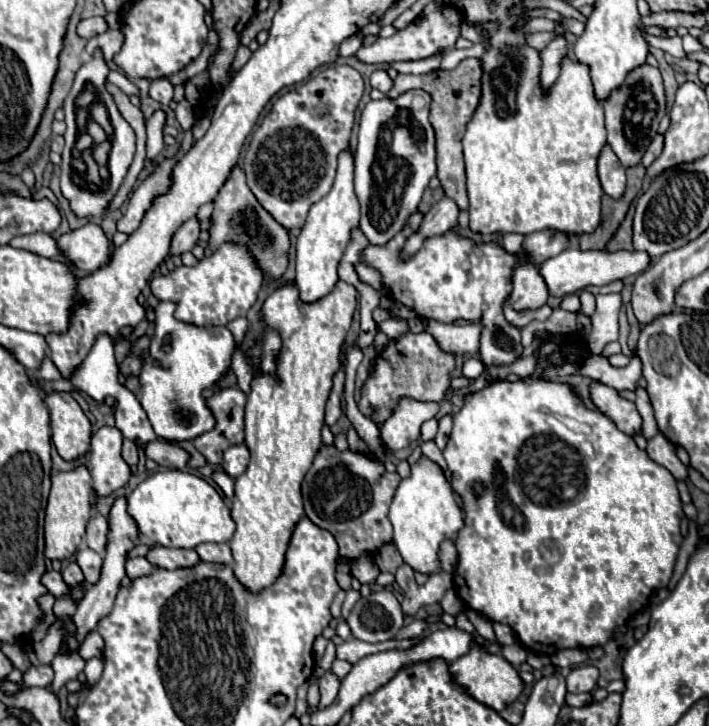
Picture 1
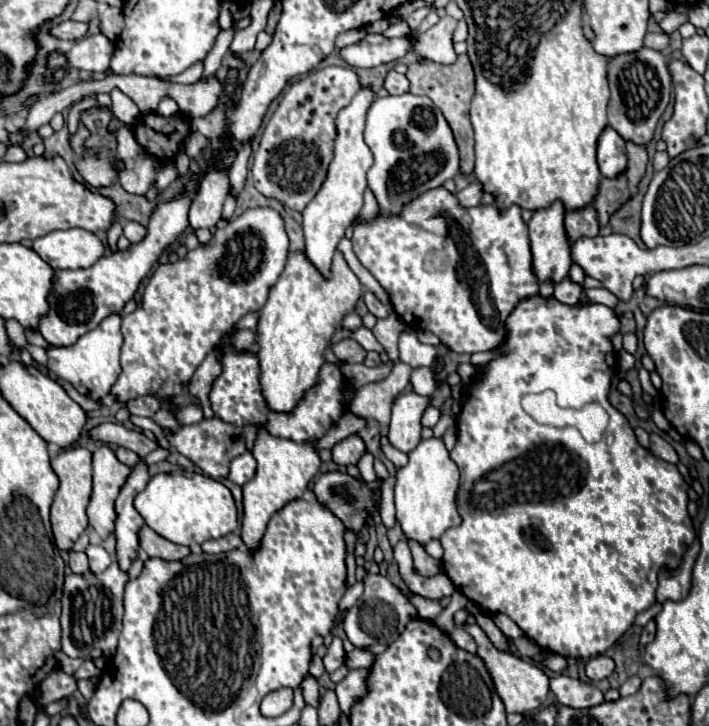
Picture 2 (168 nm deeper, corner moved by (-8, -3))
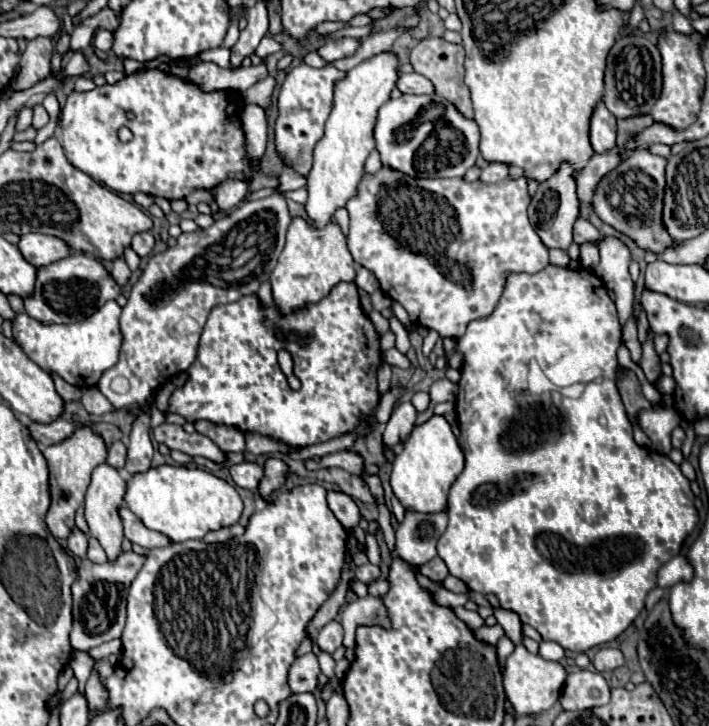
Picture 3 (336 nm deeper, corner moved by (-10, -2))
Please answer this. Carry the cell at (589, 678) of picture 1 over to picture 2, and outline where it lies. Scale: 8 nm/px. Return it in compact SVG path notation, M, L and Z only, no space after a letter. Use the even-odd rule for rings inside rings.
M595 656L587 662L587 676L593 682L599 682L599 680L611 676L613 670L615 670L615 662L609 656Z

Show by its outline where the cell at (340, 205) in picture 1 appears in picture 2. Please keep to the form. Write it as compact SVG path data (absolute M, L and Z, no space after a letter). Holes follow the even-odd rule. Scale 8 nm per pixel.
M361 86L361 90L355 94L349 106L345 106L337 118L337 138L333 144L333 160L327 168L327 176L315 194L315 198L305 206L303 210L303 230L305 230L305 254L309 260L315 264L315 268L323 274L329 276L329 266L333 252L339 244L339 240L345 236L347 226L353 224L357 214L361 212L363 206L363 192L367 188L367 170L373 164L373 154L369 146L363 140L363 130L365 130L365 116L375 100L375 92L371 86Z

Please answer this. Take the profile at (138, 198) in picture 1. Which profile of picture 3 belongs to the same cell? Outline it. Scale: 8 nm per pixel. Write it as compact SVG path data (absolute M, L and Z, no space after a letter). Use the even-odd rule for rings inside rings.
M143 231L143 233L135 235L135 239L131 241L131 247L139 253L139 257L149 255L151 249L153 249L153 245L155 245L155 241L153 241L153 235L149 231Z

